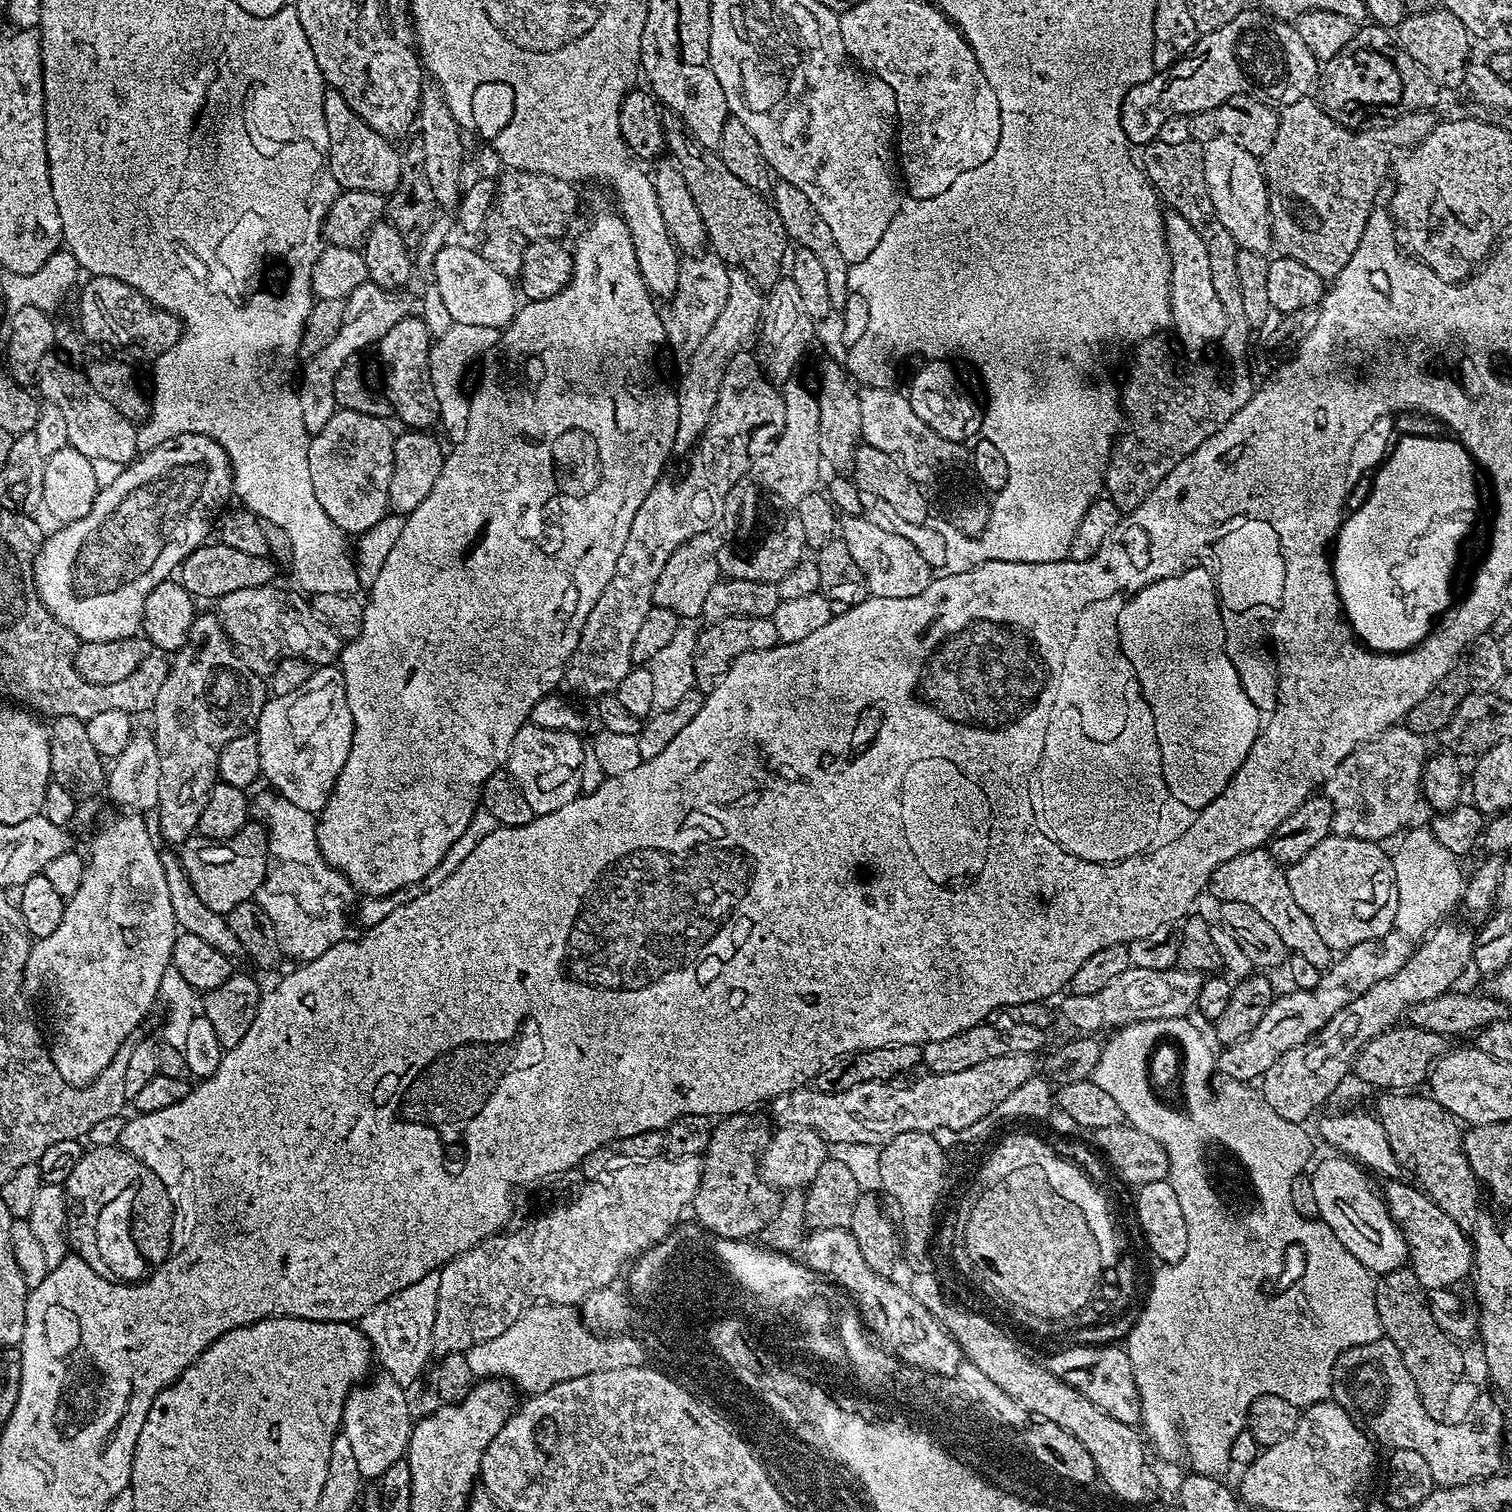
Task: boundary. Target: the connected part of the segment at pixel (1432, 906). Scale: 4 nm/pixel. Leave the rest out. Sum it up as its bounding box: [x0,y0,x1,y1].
[1391,827,1466,938]

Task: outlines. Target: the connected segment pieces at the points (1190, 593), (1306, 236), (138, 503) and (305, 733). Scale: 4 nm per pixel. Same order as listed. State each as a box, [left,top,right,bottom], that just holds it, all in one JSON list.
[[1114,566,1258,810],[1262,98,1438,282],[32,463,196,642],[254,666,354,814]]

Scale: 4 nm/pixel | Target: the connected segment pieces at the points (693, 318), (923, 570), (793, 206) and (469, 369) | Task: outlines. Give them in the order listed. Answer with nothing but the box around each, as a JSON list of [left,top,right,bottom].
[[663,254,730,357],[838,515,934,598],[770,179,848,310],[428,323,501,446]]

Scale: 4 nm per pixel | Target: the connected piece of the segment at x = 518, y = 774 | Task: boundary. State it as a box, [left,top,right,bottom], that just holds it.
[506,724,585,816]

